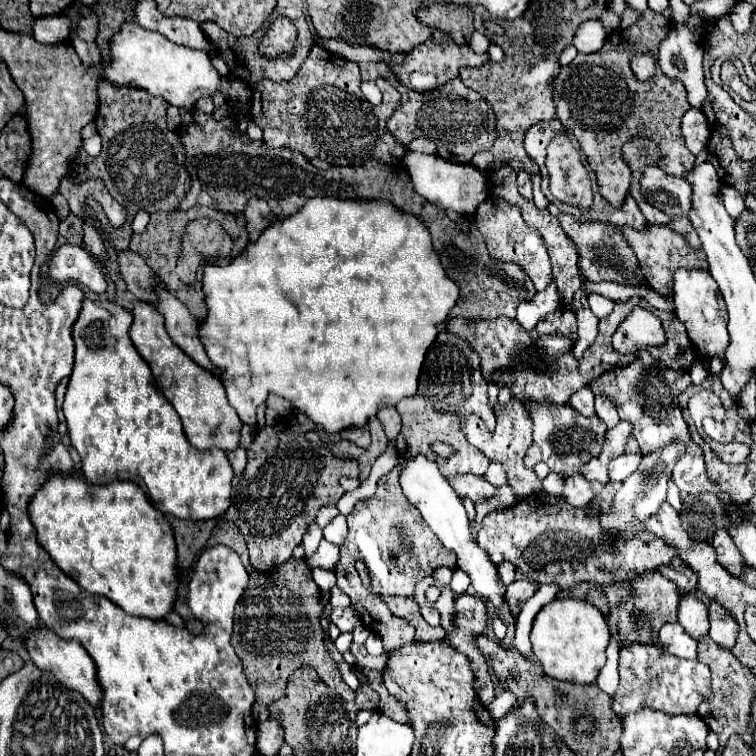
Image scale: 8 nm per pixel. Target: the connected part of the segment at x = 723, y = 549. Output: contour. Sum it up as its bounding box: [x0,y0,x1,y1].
[711,531,747,577]

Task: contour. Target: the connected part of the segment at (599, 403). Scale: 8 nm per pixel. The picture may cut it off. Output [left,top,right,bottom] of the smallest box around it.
[595,397,619,427]

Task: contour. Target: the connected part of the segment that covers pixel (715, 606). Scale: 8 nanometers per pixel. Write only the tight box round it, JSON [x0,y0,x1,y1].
[709,603,737,649]

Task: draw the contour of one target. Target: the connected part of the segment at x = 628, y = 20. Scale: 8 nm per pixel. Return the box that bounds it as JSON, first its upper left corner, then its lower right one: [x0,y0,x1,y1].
[619,7,643,29]

